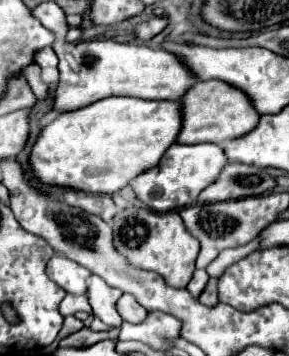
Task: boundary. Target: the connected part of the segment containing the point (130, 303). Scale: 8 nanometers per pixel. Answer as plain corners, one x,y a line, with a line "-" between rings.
121,295
121,299
117,301
117,311
123,317
123,321
129,321
129,323
141,323
149,313
131,295

